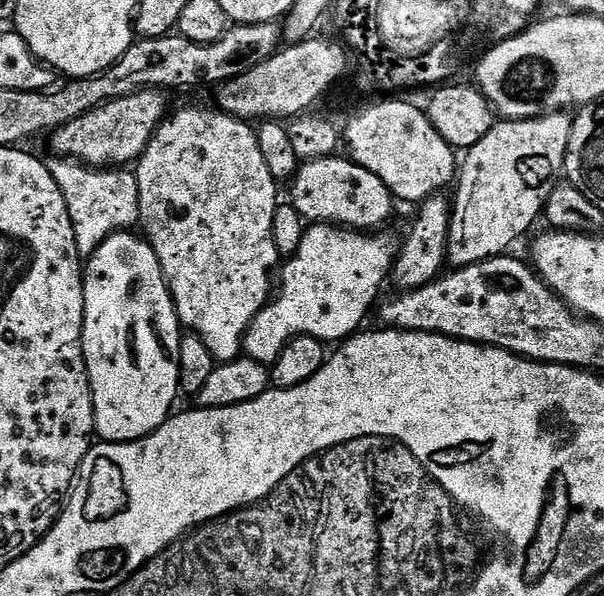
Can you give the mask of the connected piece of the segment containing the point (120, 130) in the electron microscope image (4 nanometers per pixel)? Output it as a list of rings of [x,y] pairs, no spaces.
[[[138,90],[124,98],[106,102],[93,112],[59,127],[50,135],[51,154],[96,168],[127,168],[138,163],[155,129],[169,113],[163,90]]]

